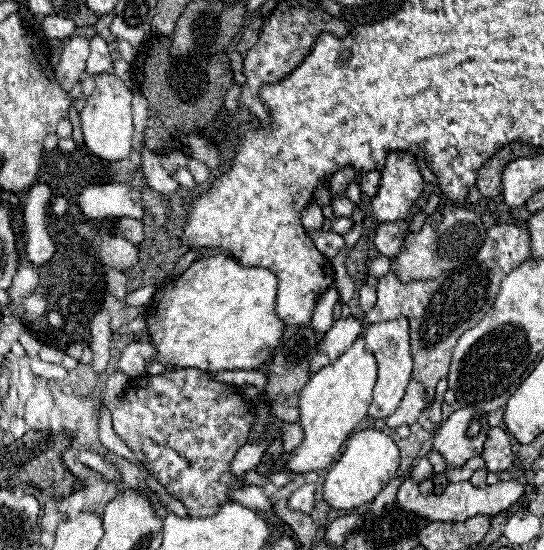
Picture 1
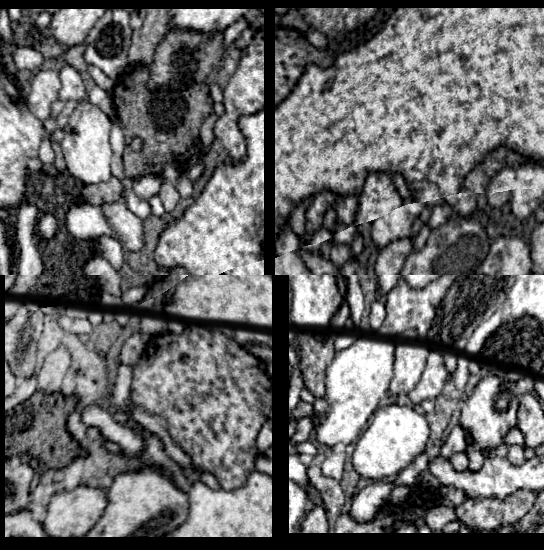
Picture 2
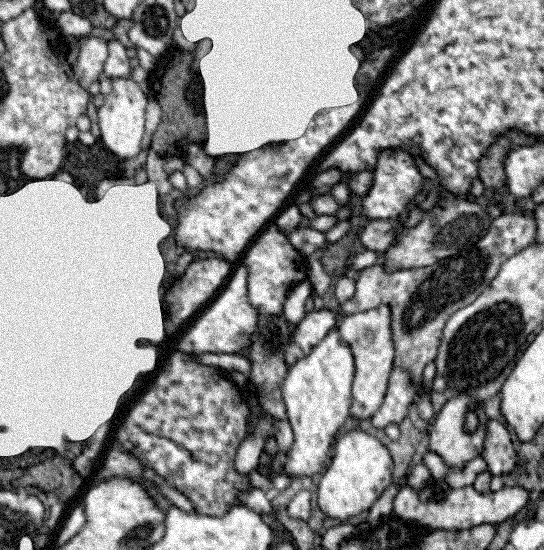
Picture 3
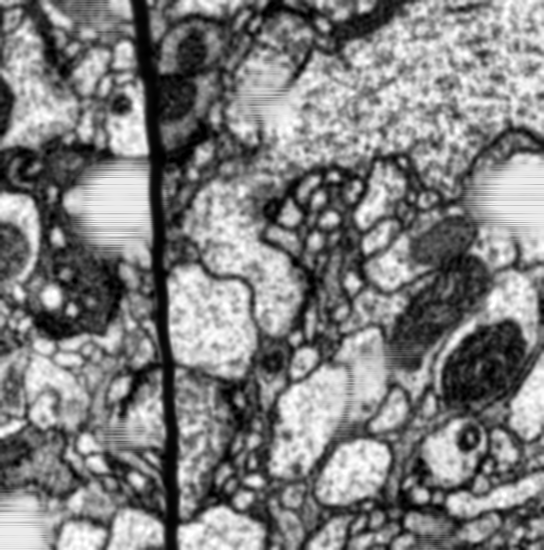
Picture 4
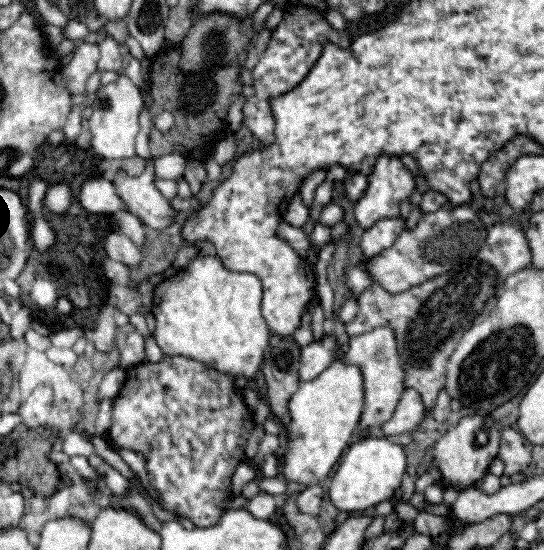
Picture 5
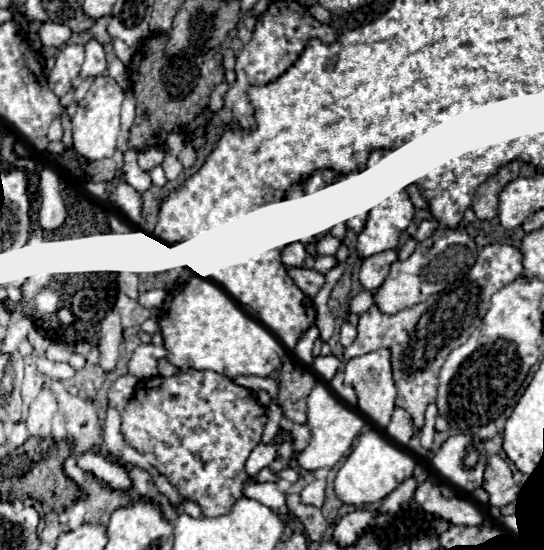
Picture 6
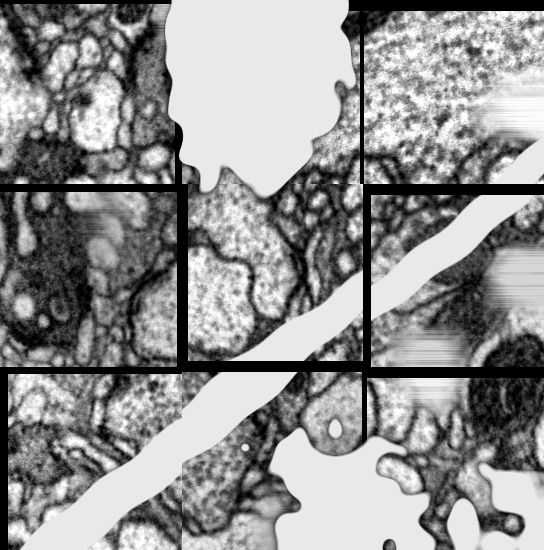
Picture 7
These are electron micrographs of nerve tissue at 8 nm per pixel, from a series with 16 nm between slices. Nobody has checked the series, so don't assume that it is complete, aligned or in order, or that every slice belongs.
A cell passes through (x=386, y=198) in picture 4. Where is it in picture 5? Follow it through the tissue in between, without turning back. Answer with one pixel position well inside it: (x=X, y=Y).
(x=390, y=182)

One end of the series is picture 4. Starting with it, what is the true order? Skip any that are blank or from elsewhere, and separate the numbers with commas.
4, 5, 7, 2, 6, 1, 3

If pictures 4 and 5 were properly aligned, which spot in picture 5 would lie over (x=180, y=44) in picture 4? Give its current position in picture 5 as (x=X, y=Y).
(x=202, y=42)

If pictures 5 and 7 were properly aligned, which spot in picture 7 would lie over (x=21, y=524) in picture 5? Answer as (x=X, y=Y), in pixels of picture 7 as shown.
(x=20, y=511)

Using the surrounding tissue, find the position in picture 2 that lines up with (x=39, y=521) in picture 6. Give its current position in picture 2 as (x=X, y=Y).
(x=34, y=478)

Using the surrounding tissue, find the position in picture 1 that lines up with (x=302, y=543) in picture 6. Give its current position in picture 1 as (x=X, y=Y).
(x=292, y=548)

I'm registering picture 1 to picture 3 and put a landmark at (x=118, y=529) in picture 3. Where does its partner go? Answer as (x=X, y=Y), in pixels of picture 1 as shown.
(x=128, y=539)

